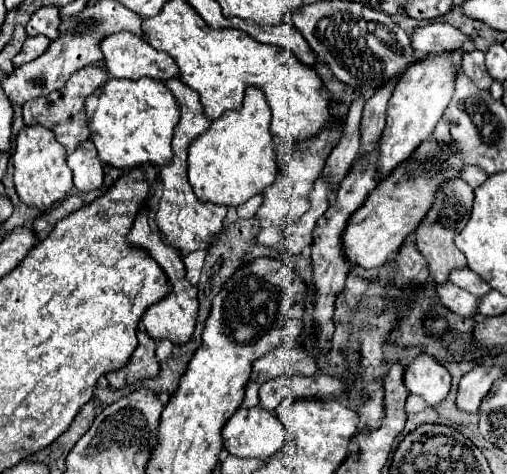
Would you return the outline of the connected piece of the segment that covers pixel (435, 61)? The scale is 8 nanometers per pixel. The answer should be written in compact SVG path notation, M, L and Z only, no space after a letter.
M443 51L435 55L427 55L425 59L409 65L409 69L401 75L393 97L387 107L387 125L381 135L379 147L379 177L389 175L397 163L407 159L413 149L431 137L437 121L441 119L445 107L449 105L455 93L455 79L461 73L461 55L455 57L457 51Z

